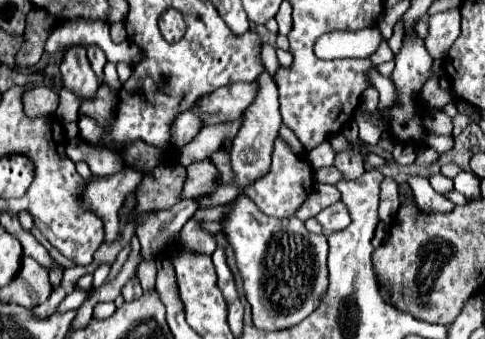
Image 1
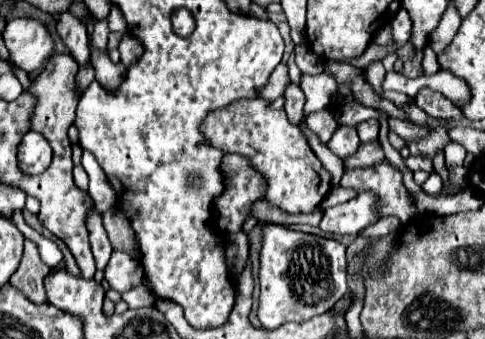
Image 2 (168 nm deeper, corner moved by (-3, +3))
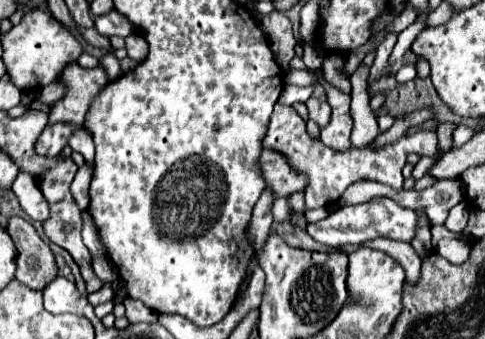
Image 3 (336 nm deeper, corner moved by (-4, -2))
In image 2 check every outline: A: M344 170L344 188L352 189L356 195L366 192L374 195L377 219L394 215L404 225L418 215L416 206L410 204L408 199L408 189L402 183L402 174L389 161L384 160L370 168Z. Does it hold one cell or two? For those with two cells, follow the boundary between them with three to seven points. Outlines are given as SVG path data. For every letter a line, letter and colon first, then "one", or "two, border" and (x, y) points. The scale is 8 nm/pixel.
A: one

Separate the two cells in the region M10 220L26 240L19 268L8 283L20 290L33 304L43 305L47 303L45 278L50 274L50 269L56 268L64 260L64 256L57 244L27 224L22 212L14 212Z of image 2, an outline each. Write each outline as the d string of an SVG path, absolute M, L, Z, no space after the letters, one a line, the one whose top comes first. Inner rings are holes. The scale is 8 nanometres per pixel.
M14 212L10 220L17 226L18 230L23 233L25 239L30 240L37 246L41 260L47 267L54 269L61 260L64 260L64 256L57 247L57 244L45 238L45 236L37 232L37 230L31 228L31 225L25 221L22 212Z
M26 239L21 263L9 279L17 290L20 290L33 304L47 303L45 278L50 274L50 268L42 262L37 246Z

